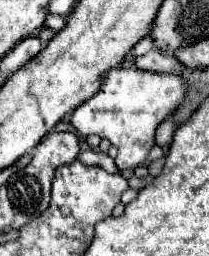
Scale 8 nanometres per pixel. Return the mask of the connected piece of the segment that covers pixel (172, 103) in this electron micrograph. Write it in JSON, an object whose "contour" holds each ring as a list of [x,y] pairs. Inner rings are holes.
{"contour":[[[118,67],[104,77],[100,91],[72,113],[70,123],[82,135],[96,133],[110,139],[118,149],[118,169],[134,169],[148,159],[150,149],[156,145],[156,127],[182,105],[184,95],[186,79],[178,73],[152,73],[134,67]]]}

